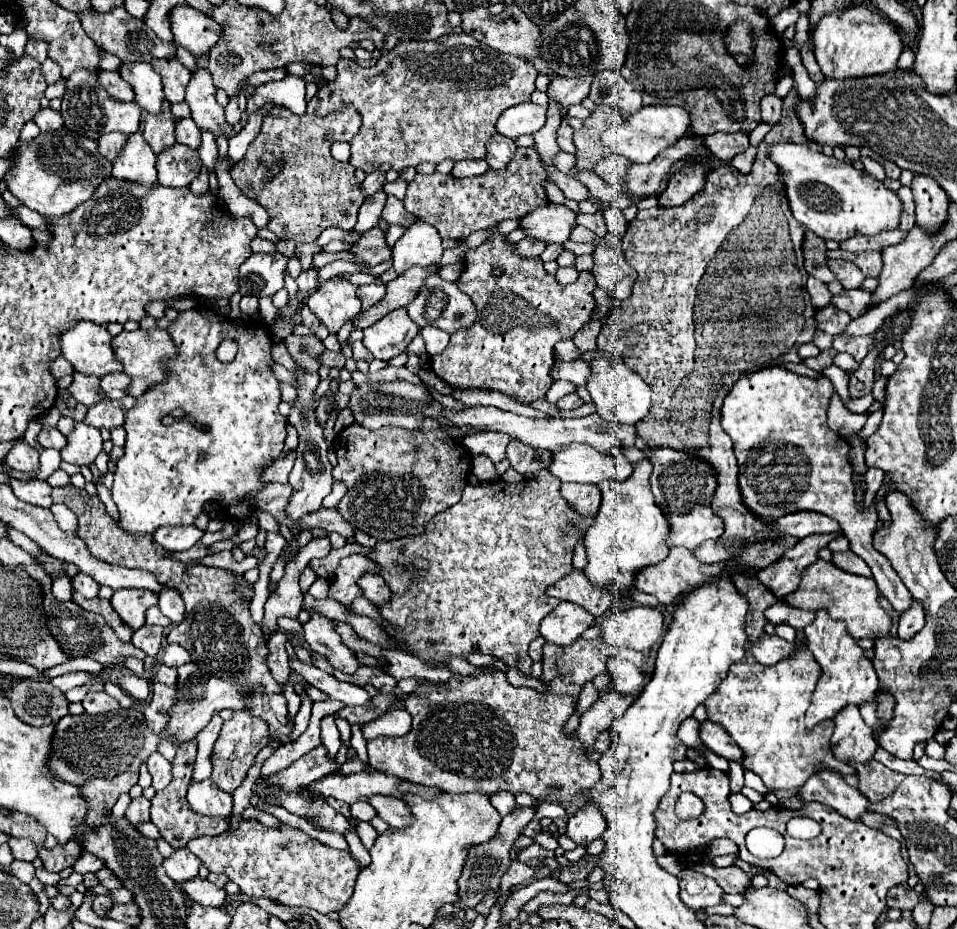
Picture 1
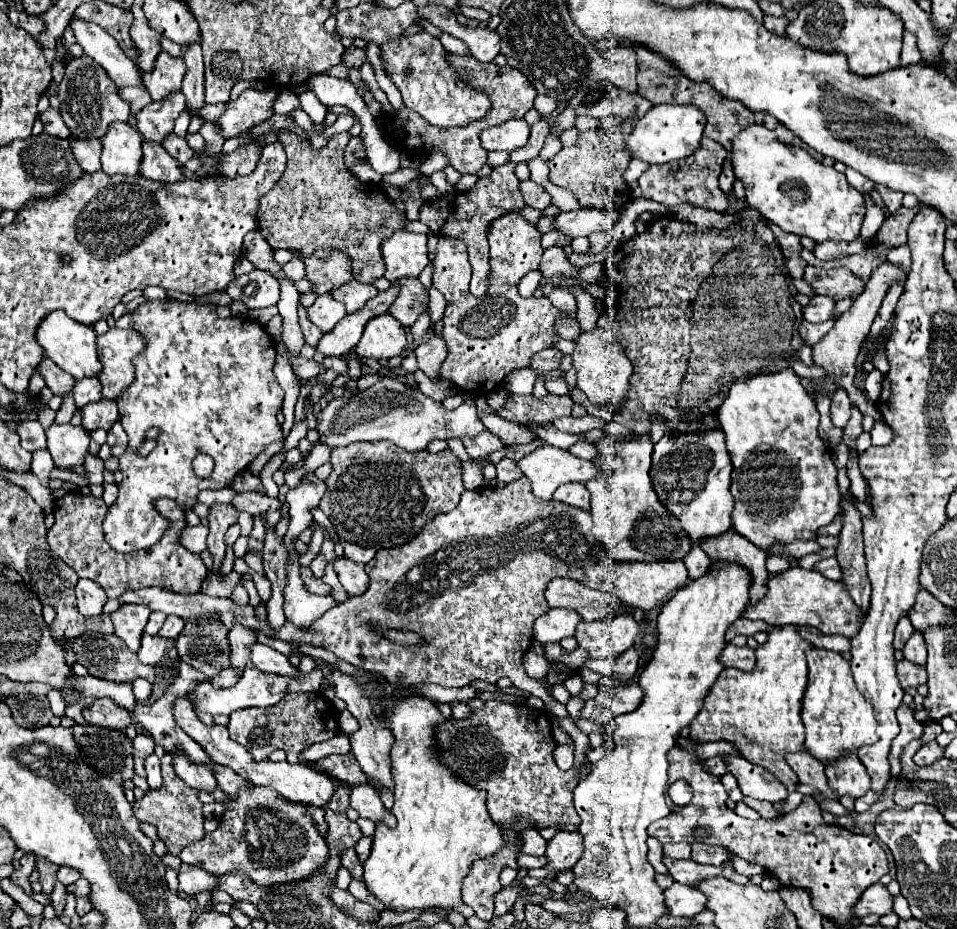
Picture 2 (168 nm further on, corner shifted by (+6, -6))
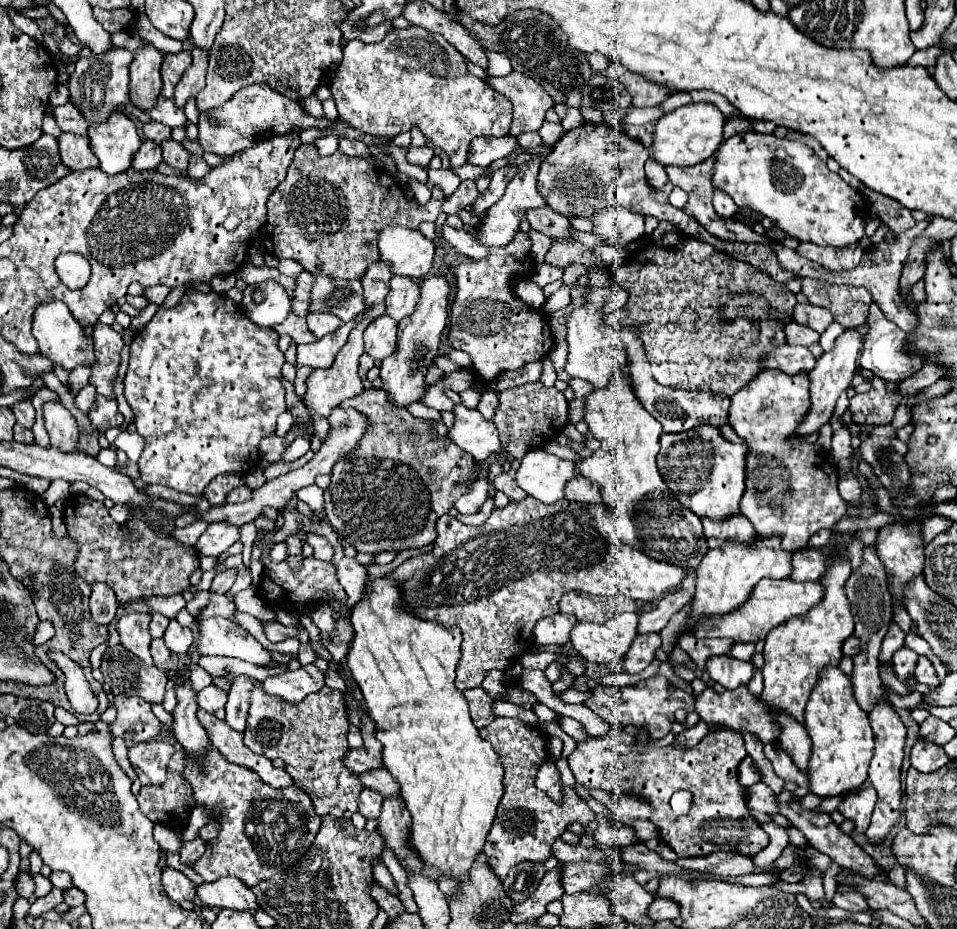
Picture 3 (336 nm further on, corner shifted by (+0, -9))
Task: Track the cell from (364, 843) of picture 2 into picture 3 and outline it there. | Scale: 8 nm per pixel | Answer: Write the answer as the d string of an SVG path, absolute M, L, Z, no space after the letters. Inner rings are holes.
M381 862L375 864L375 882L377 882L379 886L383 886L387 892L399 896L399 890L397 890L397 886L395 886L395 882L393 882L393 878L391 878L387 866L381 864Z

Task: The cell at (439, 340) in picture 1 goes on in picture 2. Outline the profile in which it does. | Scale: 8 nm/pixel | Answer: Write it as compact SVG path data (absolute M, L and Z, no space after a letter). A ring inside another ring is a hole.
M433 331L433 335L429 337L427 343L421 343L417 349L415 349L415 355L417 355L417 361L419 361L419 369L431 377L431 379L439 379L439 367L447 355L447 347L445 347L445 341L443 337Z

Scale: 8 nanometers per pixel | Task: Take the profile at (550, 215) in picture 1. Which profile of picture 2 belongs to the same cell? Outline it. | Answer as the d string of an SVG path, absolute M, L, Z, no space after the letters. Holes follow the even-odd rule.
M579 209L579 211L559 213L555 217L555 231L567 237L587 237L589 233L611 229L617 221L619 215L615 211Z

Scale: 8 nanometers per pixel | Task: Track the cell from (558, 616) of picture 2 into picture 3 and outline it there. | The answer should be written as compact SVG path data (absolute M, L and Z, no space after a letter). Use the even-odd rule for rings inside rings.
M559 612L555 616L541 618L537 622L537 626L533 628L533 638L541 646L545 646L545 644L565 646L569 642L569 632L573 630L575 624L577 624L577 618Z

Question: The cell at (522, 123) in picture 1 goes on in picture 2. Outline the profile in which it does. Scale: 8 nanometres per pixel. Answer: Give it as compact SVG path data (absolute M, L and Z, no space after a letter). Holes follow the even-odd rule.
M511 119L499 127L489 127L481 133L481 145L487 151L513 151L529 139L531 125L525 119Z

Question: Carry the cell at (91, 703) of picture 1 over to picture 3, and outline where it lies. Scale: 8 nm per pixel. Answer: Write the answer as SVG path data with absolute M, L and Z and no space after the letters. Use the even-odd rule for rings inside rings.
M115 696L117 720L111 724L111 732L117 738L131 742L153 740L161 732L161 722L155 718L151 704L137 696Z

